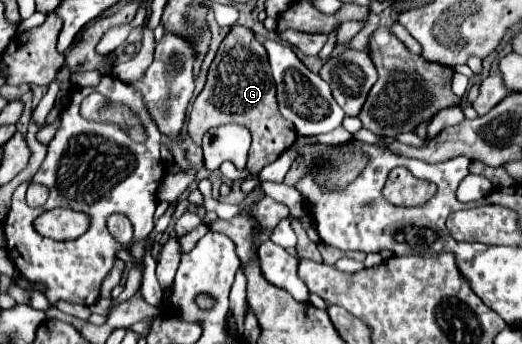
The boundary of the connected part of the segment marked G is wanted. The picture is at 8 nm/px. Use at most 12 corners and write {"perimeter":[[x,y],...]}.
{"perimeter":[[233,25],[193,103],[193,141],[239,123],[257,175],[297,137],[277,109],[267,51]]}

